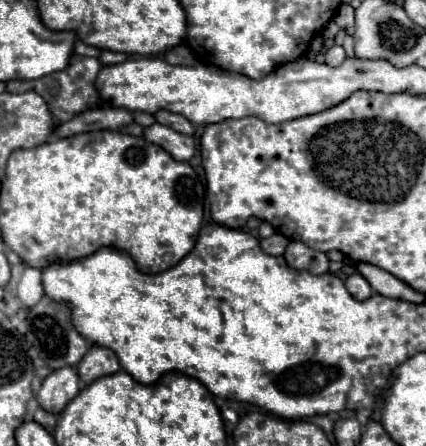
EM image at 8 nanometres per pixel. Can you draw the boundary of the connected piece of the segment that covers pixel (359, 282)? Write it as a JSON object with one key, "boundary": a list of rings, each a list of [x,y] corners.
{"boundary":[[[354,273],[354,275],[350,275],[348,277],[348,281],[346,281],[346,289],[352,293],[352,297],[354,299],[358,299],[358,301],[366,301],[368,297],[372,297],[372,287],[368,285],[368,281],[364,279],[364,277],[360,277],[360,273]]]}

